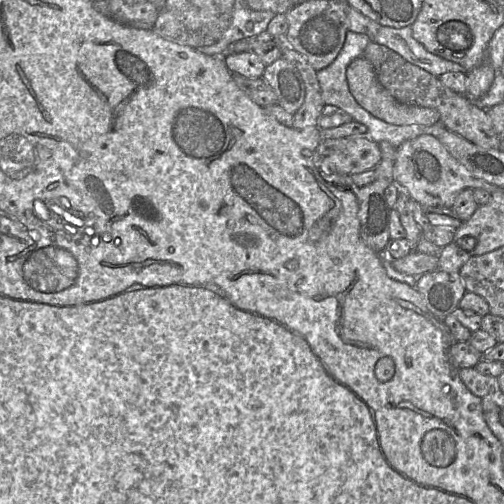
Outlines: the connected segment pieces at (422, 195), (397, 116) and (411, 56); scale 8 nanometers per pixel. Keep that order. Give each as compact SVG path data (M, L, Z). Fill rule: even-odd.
M424 134L405 141L396 148L393 169L394 182L422 207L452 207L457 195L464 189L483 189L490 194L503 190L468 172L443 146L437 137Z
M363 56L354 59L346 69L349 90L357 103L374 117L393 125L432 126L440 121L440 114L432 108L407 105L397 101L379 82L372 64Z
M382 26L373 41L390 48L408 62L437 77L446 72L465 72L461 65L429 52L413 37L411 26Z

